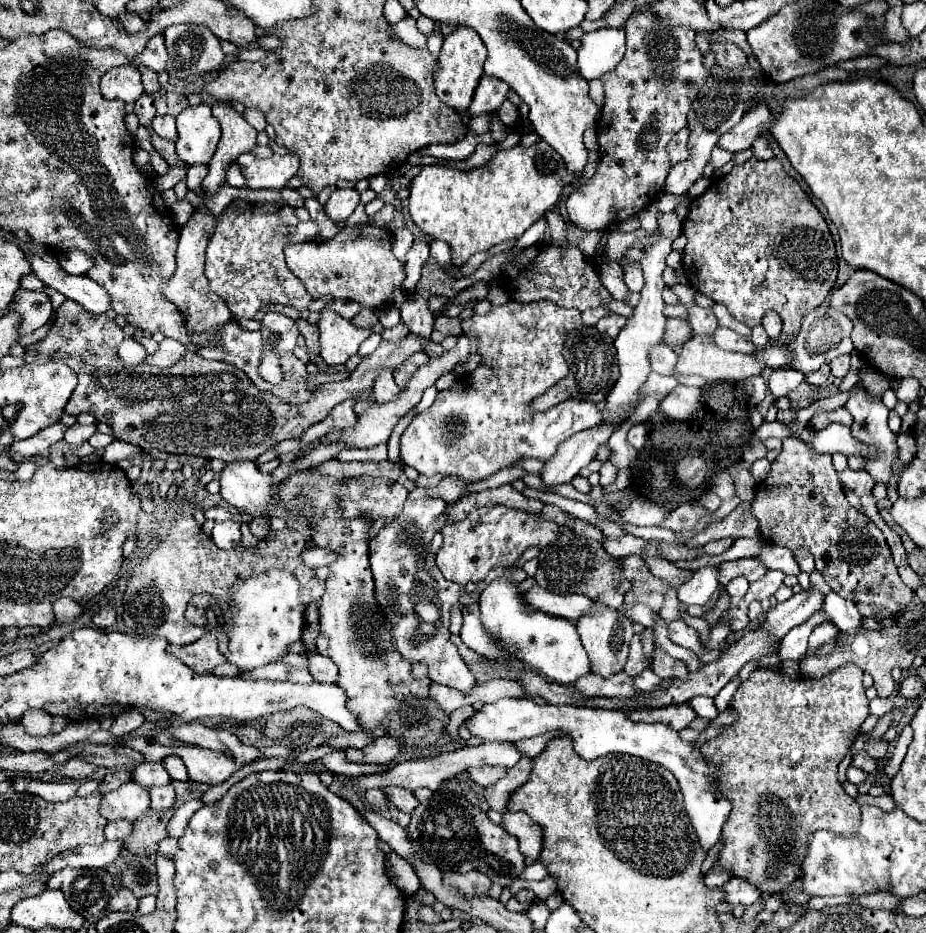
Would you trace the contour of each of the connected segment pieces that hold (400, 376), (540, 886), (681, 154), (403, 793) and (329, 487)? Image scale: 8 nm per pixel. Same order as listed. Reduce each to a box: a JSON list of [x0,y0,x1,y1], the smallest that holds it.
[[394,351,430,389],[508,875,558,901],[668,127,690,163],[382,787,418,813],[278,467,446,747]]

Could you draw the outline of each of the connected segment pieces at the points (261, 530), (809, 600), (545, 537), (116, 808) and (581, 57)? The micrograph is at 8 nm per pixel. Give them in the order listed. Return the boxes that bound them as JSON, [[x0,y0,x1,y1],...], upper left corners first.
[[220,461,274,539],[760,587,824,639],[436,505,560,585],[100,781,150,823],[578,29,624,79]]

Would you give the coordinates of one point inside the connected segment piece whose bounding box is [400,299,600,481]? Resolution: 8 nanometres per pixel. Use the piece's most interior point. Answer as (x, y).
(484, 423)

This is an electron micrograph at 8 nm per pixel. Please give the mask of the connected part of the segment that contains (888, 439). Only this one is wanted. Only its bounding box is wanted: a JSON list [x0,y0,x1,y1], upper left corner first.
[844,389,898,485]

